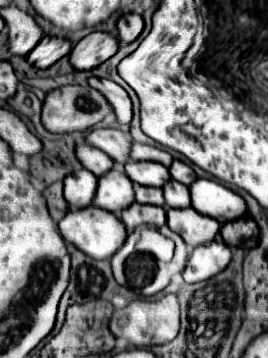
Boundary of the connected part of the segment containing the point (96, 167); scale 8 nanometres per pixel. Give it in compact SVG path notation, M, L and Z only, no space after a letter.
M83 141L75 147L75 155L81 161L81 165L97 177L101 177L103 173L107 173L113 167L111 157L107 157L107 153L103 153L101 149L95 149L93 145L87 145L87 141Z

